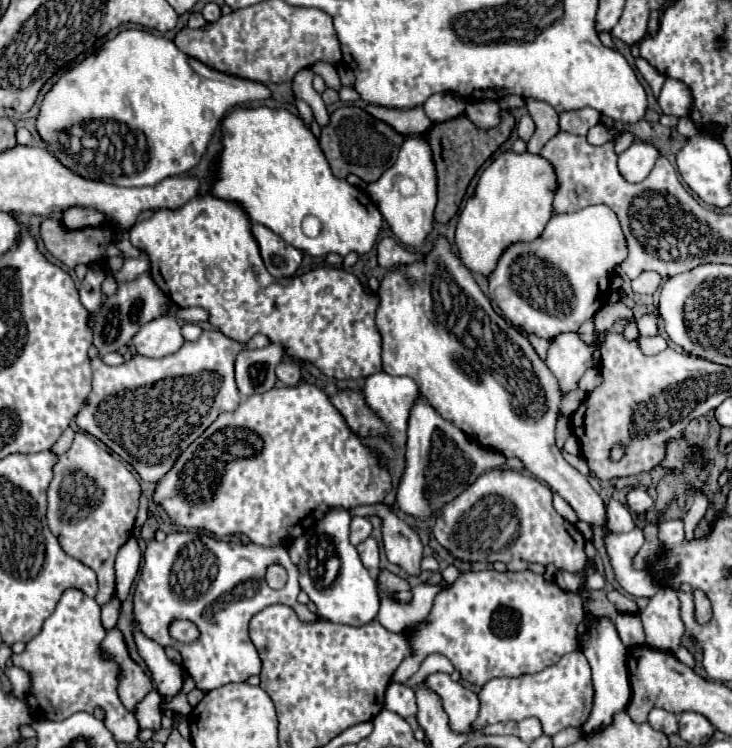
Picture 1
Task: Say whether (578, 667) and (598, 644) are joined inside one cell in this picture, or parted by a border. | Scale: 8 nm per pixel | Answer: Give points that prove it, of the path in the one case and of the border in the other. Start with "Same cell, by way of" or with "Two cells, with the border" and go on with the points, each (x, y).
Two cells, with the border (581, 649), (591, 667), (594, 688), (592, 710), (582, 727)

